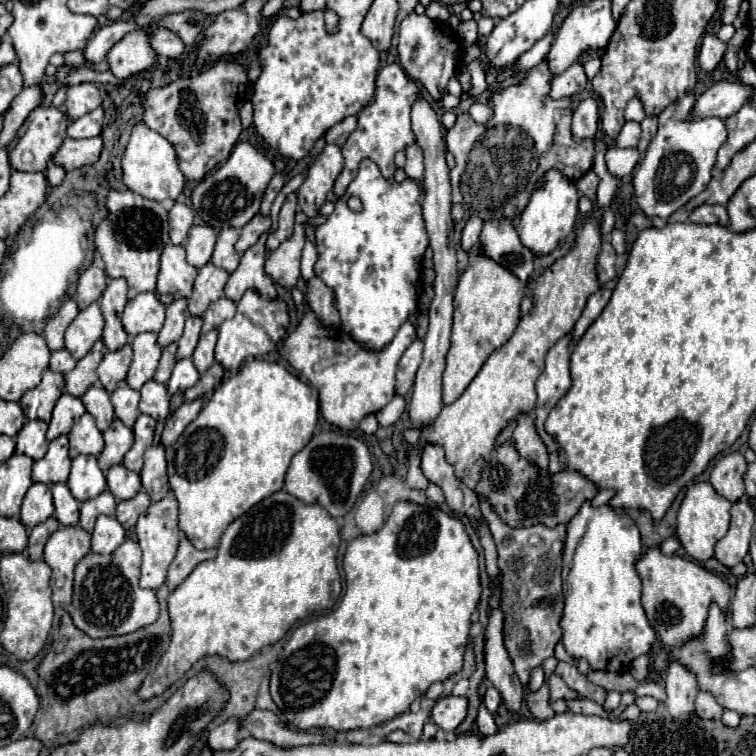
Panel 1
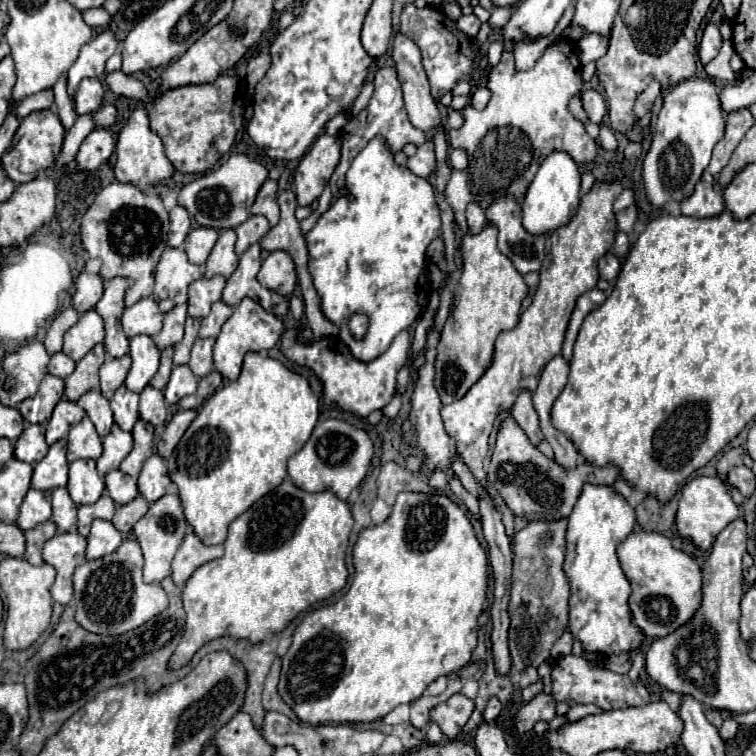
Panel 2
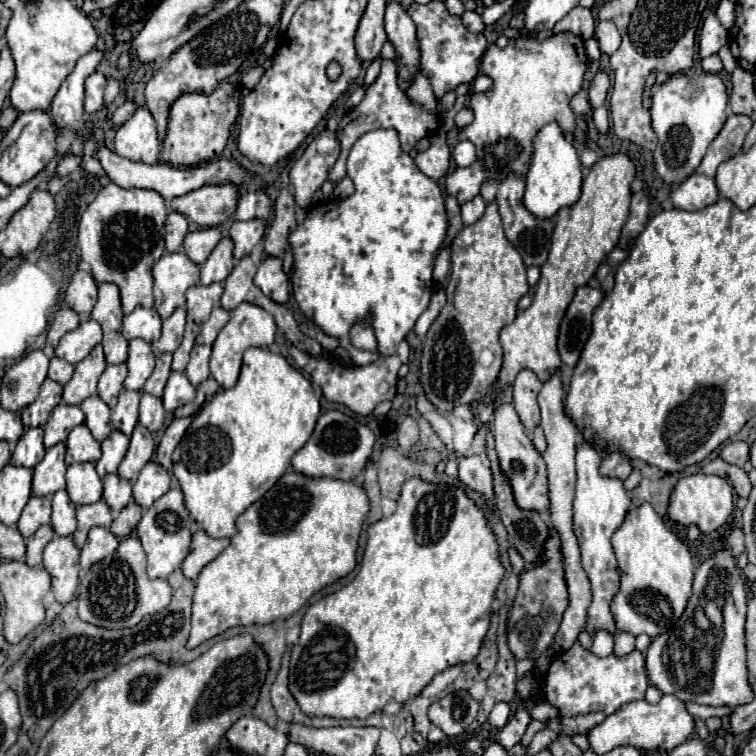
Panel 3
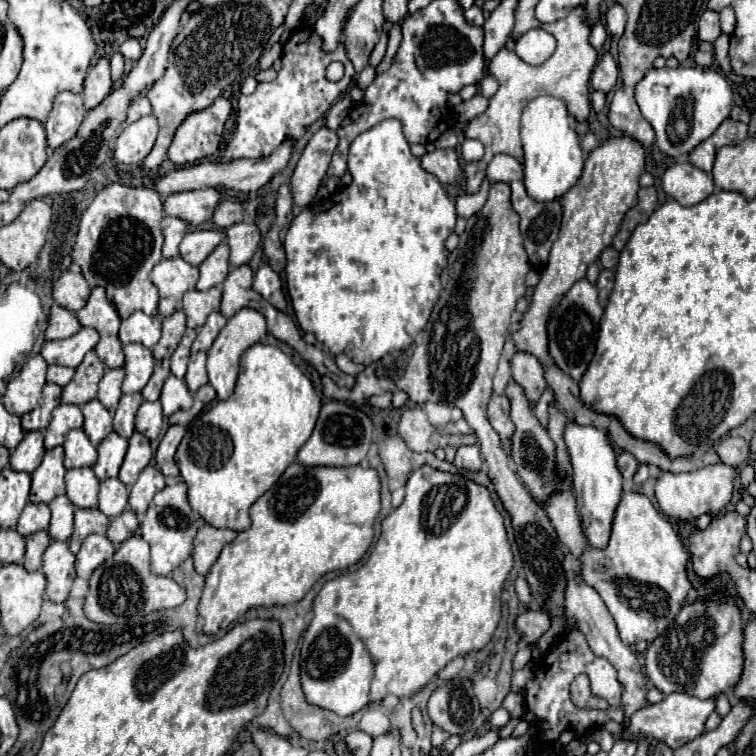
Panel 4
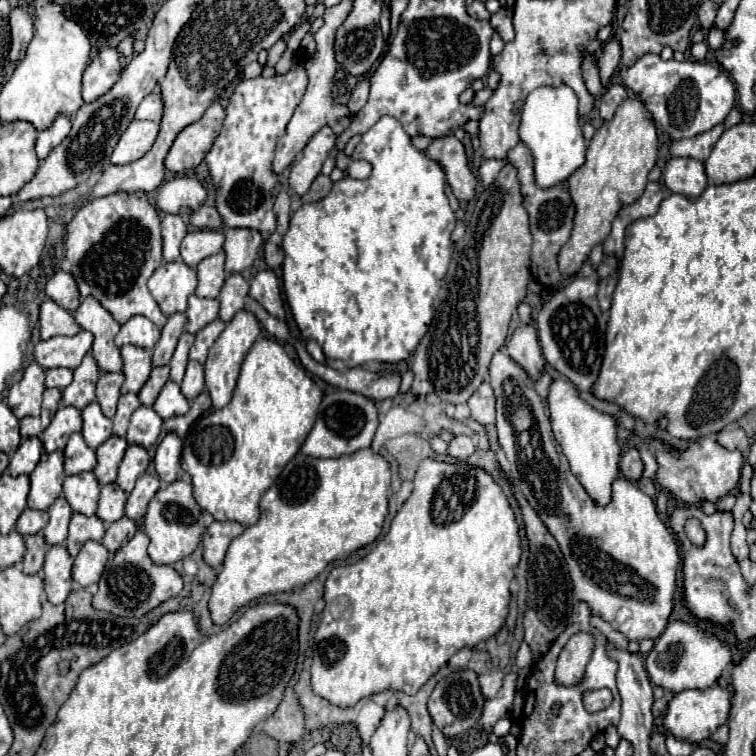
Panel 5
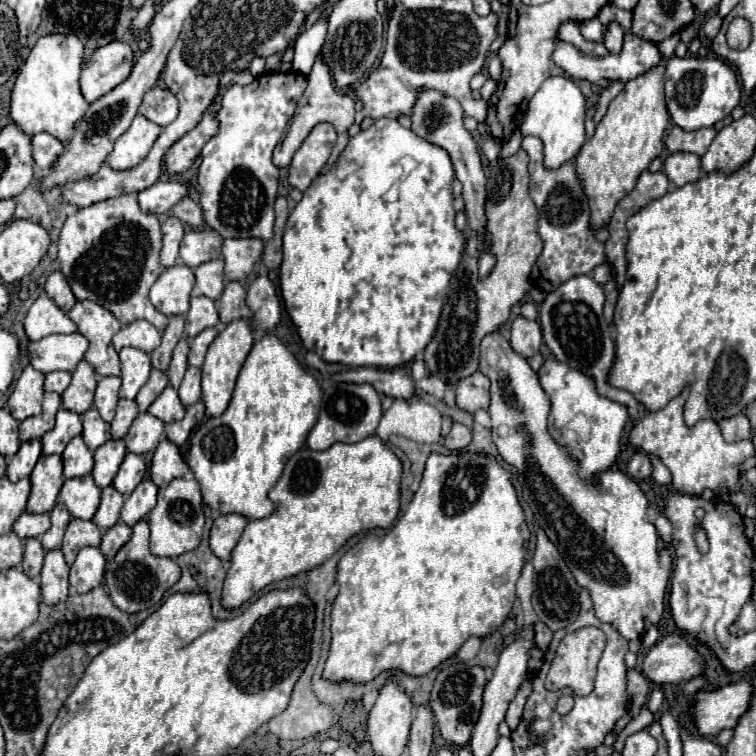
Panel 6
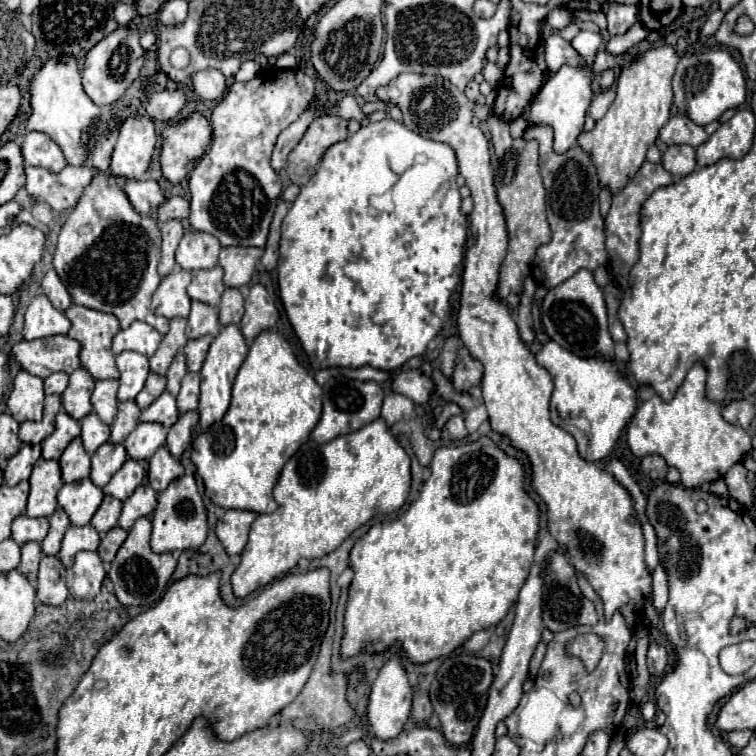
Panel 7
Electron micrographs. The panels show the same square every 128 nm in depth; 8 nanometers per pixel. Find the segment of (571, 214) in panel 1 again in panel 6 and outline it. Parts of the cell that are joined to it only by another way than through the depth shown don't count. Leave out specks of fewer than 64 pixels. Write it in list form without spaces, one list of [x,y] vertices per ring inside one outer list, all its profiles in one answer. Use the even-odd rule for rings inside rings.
[[[552,76],[534,94],[534,98],[530,100],[528,112],[524,116],[524,122],[520,124],[520,130],[522,130],[522,136],[538,136],[544,142],[546,168],[558,168],[566,160],[576,158],[578,150],[586,140],[584,114],[586,114],[586,98],[570,76]]]

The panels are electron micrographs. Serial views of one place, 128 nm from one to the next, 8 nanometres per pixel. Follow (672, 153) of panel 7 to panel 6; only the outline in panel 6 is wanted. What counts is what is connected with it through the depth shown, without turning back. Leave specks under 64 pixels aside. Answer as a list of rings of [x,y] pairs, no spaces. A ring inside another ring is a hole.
[[[676,152],[670,154],[664,162],[664,174],[674,182],[676,186],[688,184],[692,180],[698,180],[702,170],[700,170],[700,158],[692,152]]]

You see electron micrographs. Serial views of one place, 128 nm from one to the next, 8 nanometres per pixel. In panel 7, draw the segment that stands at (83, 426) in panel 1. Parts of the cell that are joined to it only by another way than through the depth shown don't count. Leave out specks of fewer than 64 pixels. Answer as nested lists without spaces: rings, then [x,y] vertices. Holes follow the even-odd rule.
[[[80,438],[72,440],[64,450],[60,458],[60,470],[64,482],[76,482],[90,476],[90,456],[86,454]]]

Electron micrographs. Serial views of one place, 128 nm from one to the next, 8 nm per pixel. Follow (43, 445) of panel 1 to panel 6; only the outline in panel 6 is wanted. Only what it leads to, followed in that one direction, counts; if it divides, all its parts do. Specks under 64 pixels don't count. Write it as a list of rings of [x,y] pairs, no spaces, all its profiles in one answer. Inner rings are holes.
[[[28,440],[20,444],[20,450],[12,456],[8,468],[6,468],[6,476],[12,482],[18,482],[20,478],[26,478],[32,474],[38,458],[40,458],[40,450],[42,444],[40,440]]]

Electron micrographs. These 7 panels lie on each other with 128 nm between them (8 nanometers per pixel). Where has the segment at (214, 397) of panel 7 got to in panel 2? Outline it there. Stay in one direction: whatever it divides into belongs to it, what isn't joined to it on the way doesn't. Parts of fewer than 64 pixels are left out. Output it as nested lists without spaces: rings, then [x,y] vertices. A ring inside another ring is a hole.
[[[244,298],[236,308],[234,308],[234,314],[226,320],[226,324],[222,326],[218,338],[216,338],[216,344],[214,344],[214,366],[216,370],[222,374],[222,378],[226,380],[236,380],[238,374],[240,374],[240,368],[242,368],[242,358],[246,352],[254,350],[270,350],[276,346],[276,342],[280,340],[282,336],[282,322],[266,312],[258,302],[250,300],[250,298]]]

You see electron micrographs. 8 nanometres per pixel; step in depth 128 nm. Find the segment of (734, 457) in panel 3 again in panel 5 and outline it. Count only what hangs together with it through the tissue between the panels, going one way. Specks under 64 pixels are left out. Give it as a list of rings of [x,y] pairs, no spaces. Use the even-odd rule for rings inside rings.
[[[728,424],[726,428],[722,428],[718,432],[718,442],[726,448],[726,450],[740,450],[740,452],[748,452],[750,448],[750,440],[746,436],[746,432],[736,424]]]

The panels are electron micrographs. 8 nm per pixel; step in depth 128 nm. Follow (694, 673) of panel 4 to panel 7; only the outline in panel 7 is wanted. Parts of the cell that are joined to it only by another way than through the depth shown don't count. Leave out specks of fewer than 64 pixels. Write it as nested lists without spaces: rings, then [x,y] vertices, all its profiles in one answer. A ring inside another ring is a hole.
[[[652,642],[648,646],[646,662],[648,662],[648,670],[650,670],[652,676],[662,676],[664,668],[666,668],[666,648],[658,646],[656,642]]]

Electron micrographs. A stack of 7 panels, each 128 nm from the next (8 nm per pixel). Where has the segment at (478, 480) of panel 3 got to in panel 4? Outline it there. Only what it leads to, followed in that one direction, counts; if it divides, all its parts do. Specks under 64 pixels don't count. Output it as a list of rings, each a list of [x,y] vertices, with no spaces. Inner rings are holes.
[[[460,446],[456,450],[456,458],[454,458],[454,464],[458,468],[468,468],[468,470],[478,470],[482,466],[482,460],[480,460],[480,450],[478,446]]]

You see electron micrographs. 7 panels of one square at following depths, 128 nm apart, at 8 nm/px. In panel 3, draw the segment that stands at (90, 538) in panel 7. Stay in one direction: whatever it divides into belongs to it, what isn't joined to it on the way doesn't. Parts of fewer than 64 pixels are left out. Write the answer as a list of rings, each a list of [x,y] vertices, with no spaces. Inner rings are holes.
[[[100,500],[96,504],[88,504],[88,506],[78,506],[76,518],[78,518],[78,528],[74,532],[74,544],[78,548],[84,546],[88,530],[92,526],[110,528],[110,524],[112,524],[112,512],[110,512],[110,508],[106,506],[104,500]]]

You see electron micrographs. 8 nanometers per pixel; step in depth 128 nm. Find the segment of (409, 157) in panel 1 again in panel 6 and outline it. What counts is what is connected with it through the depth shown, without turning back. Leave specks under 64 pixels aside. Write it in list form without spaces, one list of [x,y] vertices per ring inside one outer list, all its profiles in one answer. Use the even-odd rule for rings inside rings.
[[[420,90],[418,100],[412,108],[412,132],[418,134],[420,138],[442,146],[454,164],[456,178],[462,182],[464,190],[464,202],[466,202],[466,216],[468,216],[468,226],[474,230],[474,234],[484,234],[486,228],[486,216],[484,216],[484,200],[486,200],[486,172],[482,166],[480,158],[480,148],[472,132],[464,128],[464,110],[460,102],[452,96],[444,96],[442,92],[436,90]]]

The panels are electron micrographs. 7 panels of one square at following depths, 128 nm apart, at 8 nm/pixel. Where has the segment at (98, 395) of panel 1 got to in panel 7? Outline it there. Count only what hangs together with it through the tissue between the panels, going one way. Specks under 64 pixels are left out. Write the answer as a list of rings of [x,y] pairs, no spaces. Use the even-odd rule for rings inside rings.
[[[90,412],[86,418],[80,420],[82,424],[82,444],[84,444],[84,450],[88,454],[94,454],[98,450],[98,446],[102,446],[104,442],[108,442],[110,438],[110,426],[106,426],[94,412]]]

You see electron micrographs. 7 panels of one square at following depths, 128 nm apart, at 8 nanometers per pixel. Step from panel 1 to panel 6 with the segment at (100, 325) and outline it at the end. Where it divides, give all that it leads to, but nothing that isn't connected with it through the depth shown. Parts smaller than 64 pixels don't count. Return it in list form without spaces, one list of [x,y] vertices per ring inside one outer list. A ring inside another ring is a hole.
[[[80,332],[52,334],[38,342],[28,344],[30,364],[42,374],[54,370],[72,372],[84,358],[86,350],[88,350],[88,340]]]

